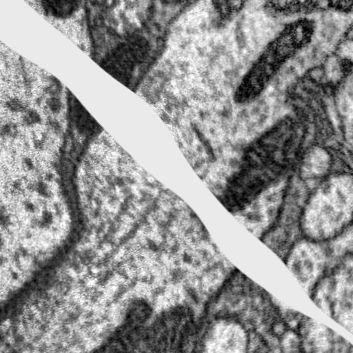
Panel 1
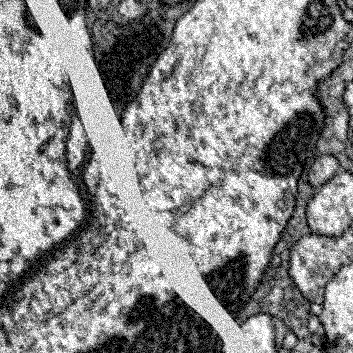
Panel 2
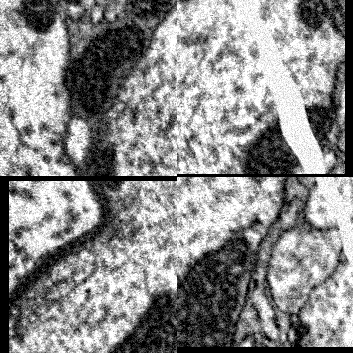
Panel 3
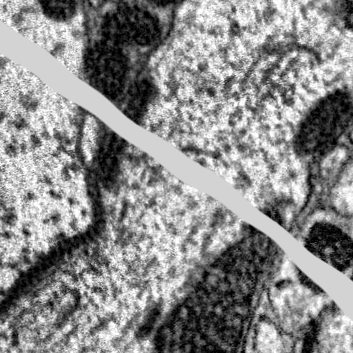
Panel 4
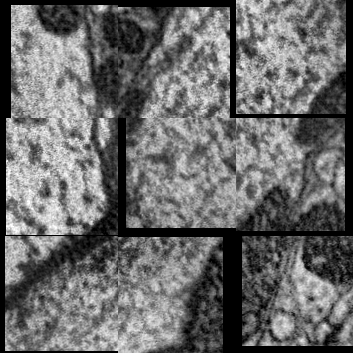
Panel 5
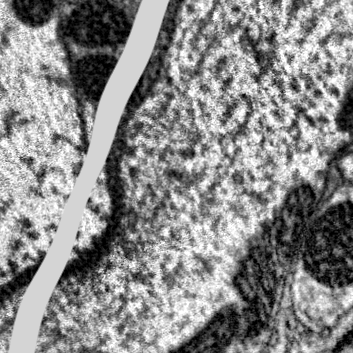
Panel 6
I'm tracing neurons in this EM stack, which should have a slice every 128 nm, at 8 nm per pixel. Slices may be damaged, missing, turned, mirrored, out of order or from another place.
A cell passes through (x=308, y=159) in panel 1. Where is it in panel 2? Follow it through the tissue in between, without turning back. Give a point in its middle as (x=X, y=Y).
(x=325, y=168)

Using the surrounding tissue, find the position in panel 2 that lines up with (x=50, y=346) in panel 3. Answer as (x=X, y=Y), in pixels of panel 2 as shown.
(x=38, y=346)

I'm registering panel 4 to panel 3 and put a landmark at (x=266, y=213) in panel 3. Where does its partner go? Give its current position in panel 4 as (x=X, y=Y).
(x=282, y=209)

